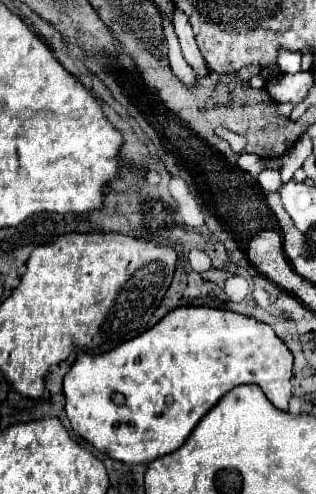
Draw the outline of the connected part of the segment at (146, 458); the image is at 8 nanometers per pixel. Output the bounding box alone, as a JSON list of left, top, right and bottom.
[63,306,293,464]

